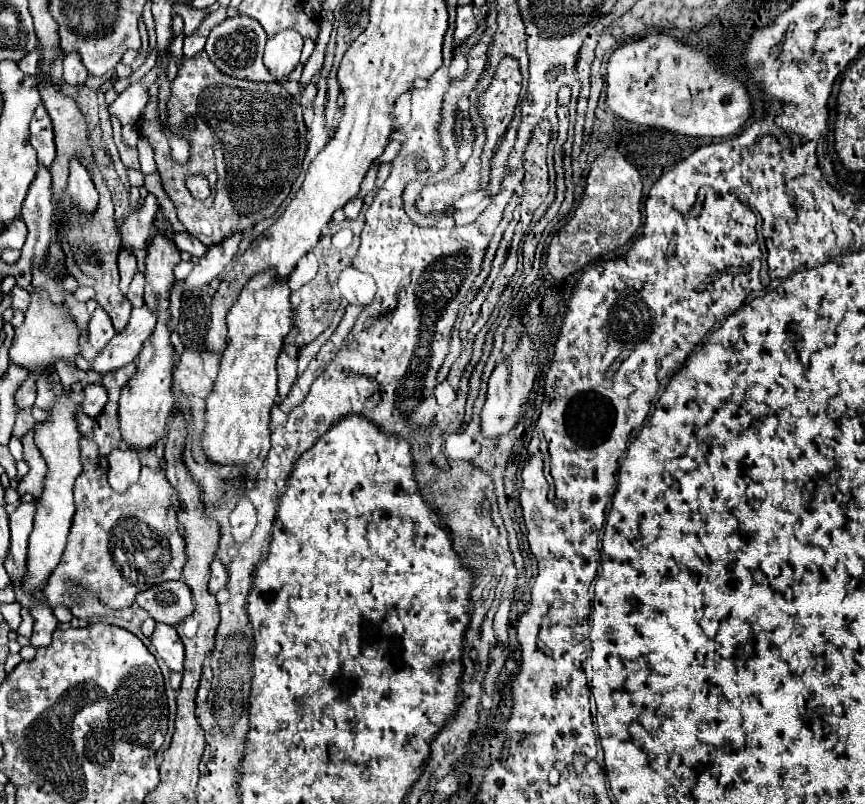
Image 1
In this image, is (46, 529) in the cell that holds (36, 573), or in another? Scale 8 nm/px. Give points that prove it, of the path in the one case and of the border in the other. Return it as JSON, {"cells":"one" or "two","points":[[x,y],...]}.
{"cells":"one","points":[[39,551]]}

